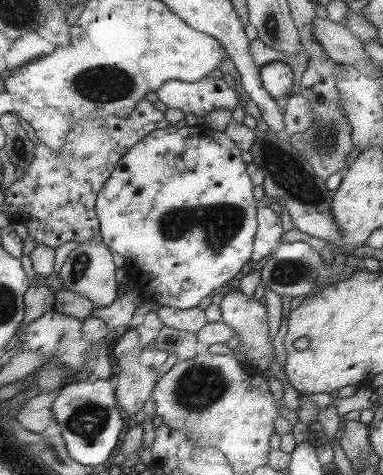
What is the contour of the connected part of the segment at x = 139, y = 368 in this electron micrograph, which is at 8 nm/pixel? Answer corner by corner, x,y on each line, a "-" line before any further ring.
133,328
119,338
114,348
118,368
117,400
132,417
137,410
142,410
147,400
153,399
158,369
152,368
151,365
143,366
139,361
141,353
152,346
152,343
141,344
139,332

